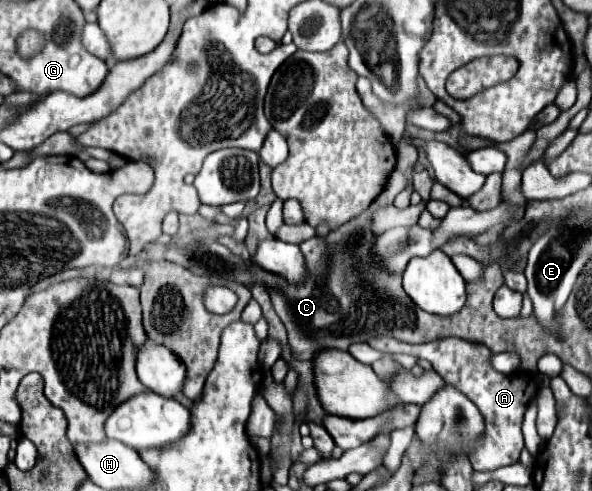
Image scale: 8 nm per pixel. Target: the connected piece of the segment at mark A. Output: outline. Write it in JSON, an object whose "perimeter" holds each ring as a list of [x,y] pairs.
{"perimeter":[[[377,337],[377,341],[367,341],[373,349],[383,353],[409,353],[419,359],[431,361],[435,371],[441,379],[461,393],[465,393],[485,417],[485,435],[475,443],[469,461],[475,471],[493,471],[505,465],[513,465],[519,461],[519,453],[523,449],[523,435],[521,435],[521,421],[523,413],[537,393],[537,383],[533,375],[525,373],[499,373],[491,367],[489,357],[491,351],[485,345],[471,345],[465,339],[447,337],[441,341],[409,345],[403,341],[393,341],[393,337]]]}

